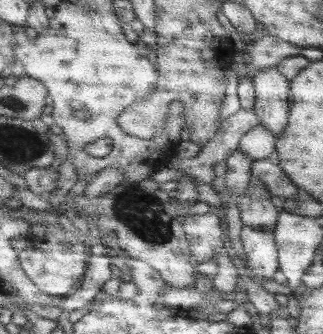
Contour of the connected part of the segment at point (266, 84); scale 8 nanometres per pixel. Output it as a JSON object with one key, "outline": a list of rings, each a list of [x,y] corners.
{"outline":[[[269,67],[257,71],[253,77],[257,91],[257,115],[261,125],[269,127],[275,135],[281,135],[289,119],[289,79],[283,75],[281,67]]]}

